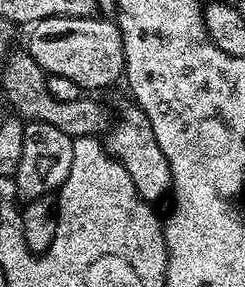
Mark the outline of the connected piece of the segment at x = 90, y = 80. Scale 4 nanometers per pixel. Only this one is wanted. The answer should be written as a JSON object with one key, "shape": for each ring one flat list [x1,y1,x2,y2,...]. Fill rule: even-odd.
{"shape":[[54,16,39,20,30,29,31,41,25,44,44,72,52,76,70,78,80,90,107,88,124,75,123,39,114,19,99,20,93,16]]}

